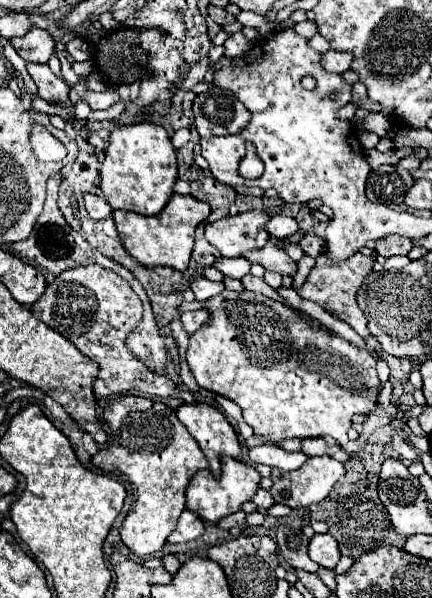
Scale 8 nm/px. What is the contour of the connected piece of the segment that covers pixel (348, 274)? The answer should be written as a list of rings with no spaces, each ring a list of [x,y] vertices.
[[[326,252],[318,254],[316,256],[316,264],[314,268],[310,270],[306,282],[296,290],[302,298],[306,300],[312,300],[316,304],[320,304],[322,308],[330,310],[336,314],[336,318],[340,318],[342,322],[350,324],[362,338],[370,336],[368,328],[366,328],[366,318],[364,318],[364,312],[360,310],[358,302],[356,302],[356,292],[362,284],[362,280],[372,272],[372,264],[374,260],[370,256],[364,256],[364,254],[352,254],[346,262],[334,262],[328,258]]]

